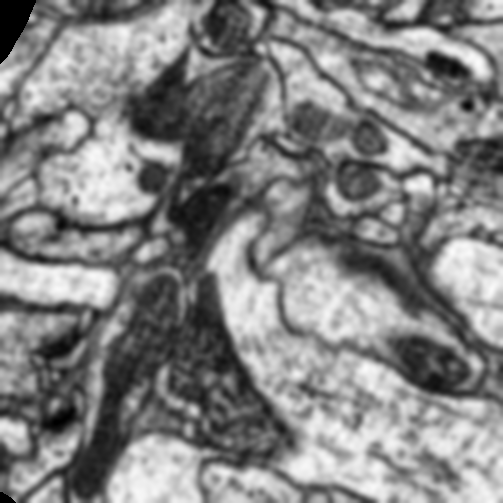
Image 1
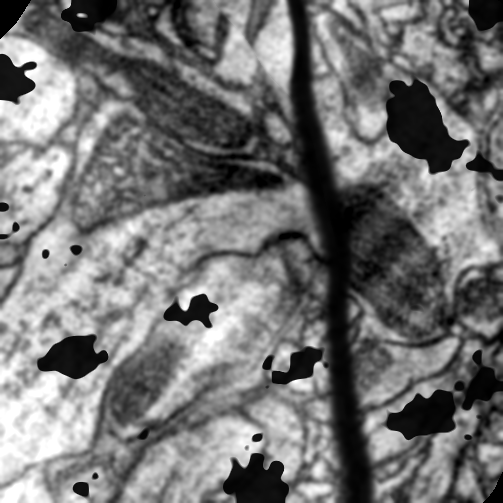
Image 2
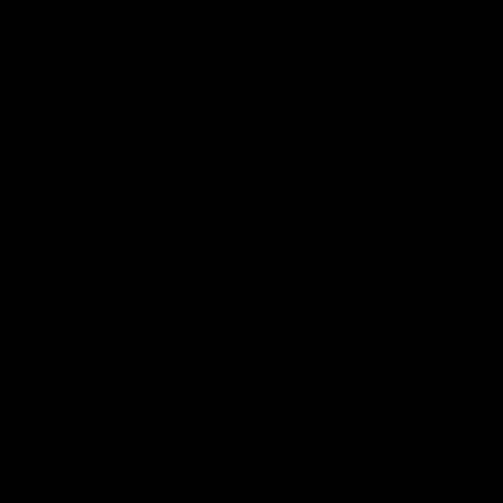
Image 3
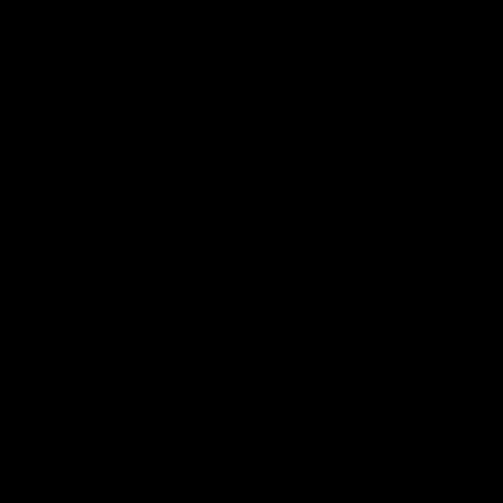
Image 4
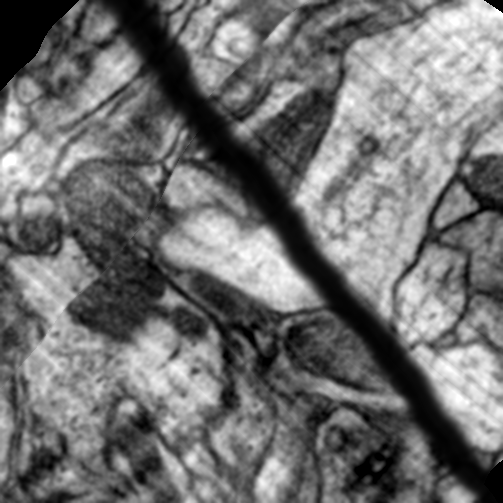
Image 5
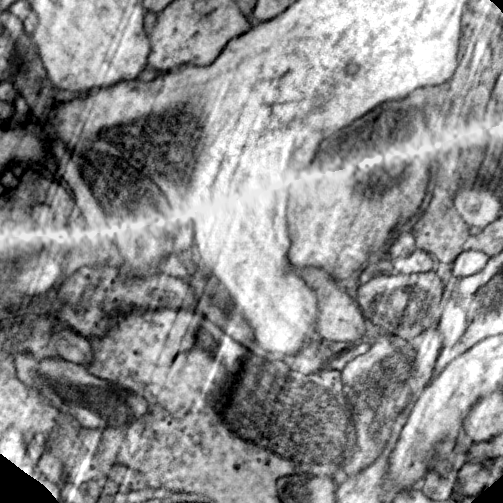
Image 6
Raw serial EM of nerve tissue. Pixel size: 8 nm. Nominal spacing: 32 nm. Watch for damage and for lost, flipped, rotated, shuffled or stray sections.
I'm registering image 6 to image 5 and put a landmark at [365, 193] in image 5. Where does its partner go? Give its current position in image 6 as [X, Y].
[306, 77]

